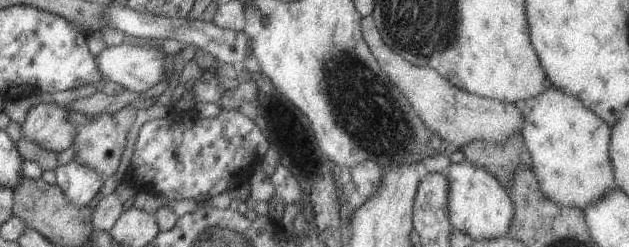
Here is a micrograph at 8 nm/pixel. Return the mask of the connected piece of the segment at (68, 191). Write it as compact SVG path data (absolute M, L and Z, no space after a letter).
M69 161L67 164L54 168L56 185L67 197L67 200L77 208L83 208L89 204L99 193L105 177L98 172L85 168L83 164Z

